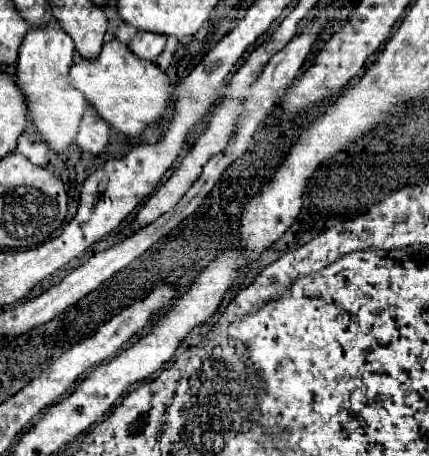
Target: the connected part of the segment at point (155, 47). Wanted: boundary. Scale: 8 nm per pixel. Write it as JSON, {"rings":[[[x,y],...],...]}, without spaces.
{"rings":[[[137,31],[137,35],[129,43],[129,49],[141,59],[157,61],[159,53],[165,49],[165,41],[167,41],[167,37],[161,37],[161,33],[141,33],[141,31]]]}

